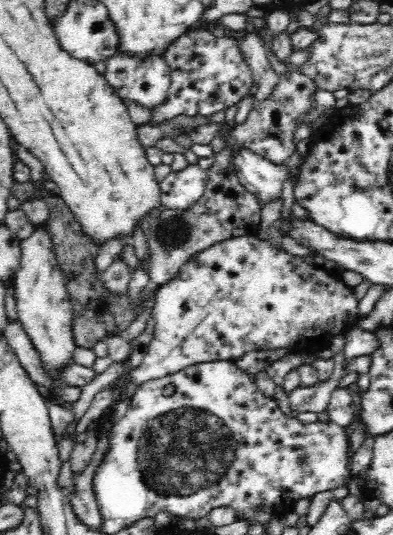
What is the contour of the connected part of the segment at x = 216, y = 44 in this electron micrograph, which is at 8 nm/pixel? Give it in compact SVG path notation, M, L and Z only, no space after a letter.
M188 30L167 46L164 57L172 77L165 100L149 108L152 124L161 125L179 115L209 117L237 104L254 84L252 70L237 39L217 38L211 31Z

